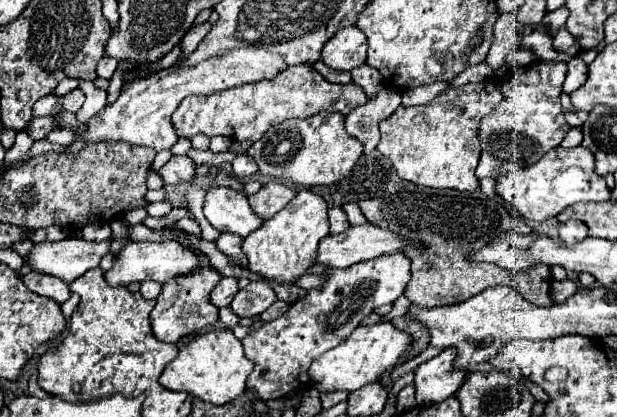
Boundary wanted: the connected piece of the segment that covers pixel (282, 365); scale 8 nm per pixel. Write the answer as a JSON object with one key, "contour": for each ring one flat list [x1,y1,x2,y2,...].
{"contour":[[400,252,394,256,380,256,376,260,360,262,344,270,328,268,324,290,310,290,308,296,294,302,286,314,262,324,242,340,246,358,254,362,254,370,246,382,248,390,256,392,262,400,286,398,294,392,308,390,308,368,314,358,344,342,360,320,374,308,392,304,398,296,402,296,406,284,410,282,408,264,408,256]]}

